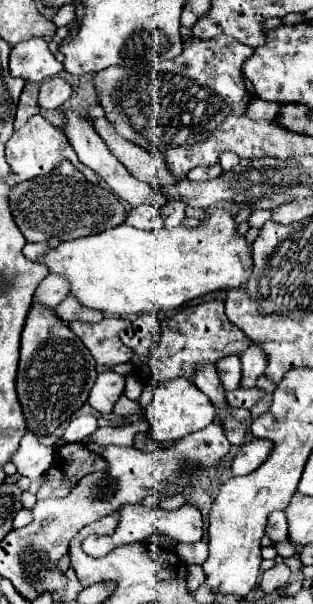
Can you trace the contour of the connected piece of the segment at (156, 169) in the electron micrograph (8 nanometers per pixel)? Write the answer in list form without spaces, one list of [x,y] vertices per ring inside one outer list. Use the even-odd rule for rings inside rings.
[[[88,118],[96,130],[96,134],[106,142],[108,150],[128,168],[128,172],[132,176],[136,176],[136,180],[154,184],[154,186],[166,186],[166,184],[174,184],[176,178],[168,172],[162,156],[154,156],[142,148],[138,148],[136,144],[128,142],[126,138],[118,136],[112,128],[112,124],[104,118]]]

